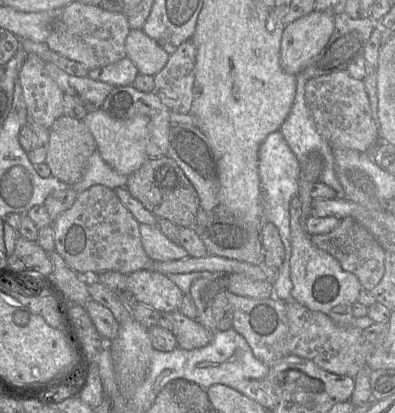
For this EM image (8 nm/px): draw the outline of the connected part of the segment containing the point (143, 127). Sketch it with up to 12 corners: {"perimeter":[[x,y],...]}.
{"perimeter":[[100,108],[82,121],[102,159],[129,176],[147,161],[149,118]]}

